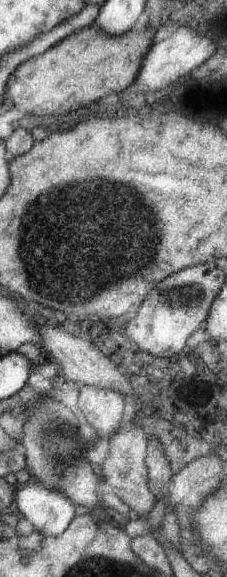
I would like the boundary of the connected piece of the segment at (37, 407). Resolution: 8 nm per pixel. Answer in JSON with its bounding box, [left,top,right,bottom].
[17,388,128,529]

